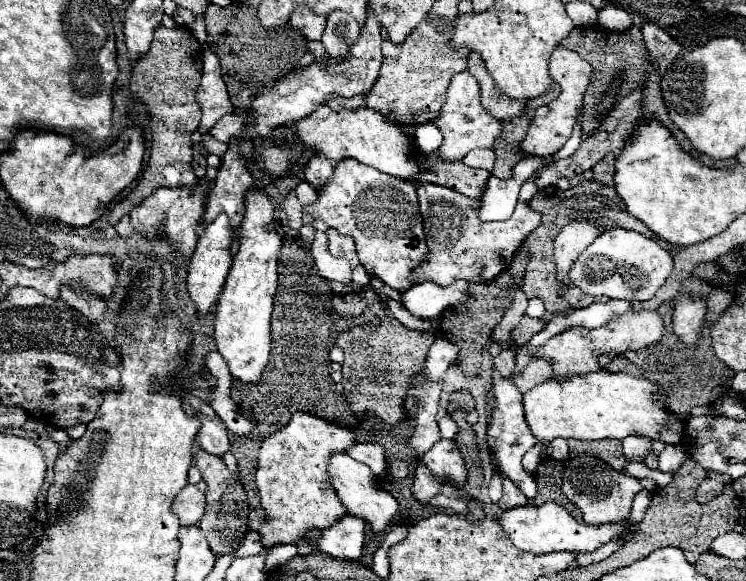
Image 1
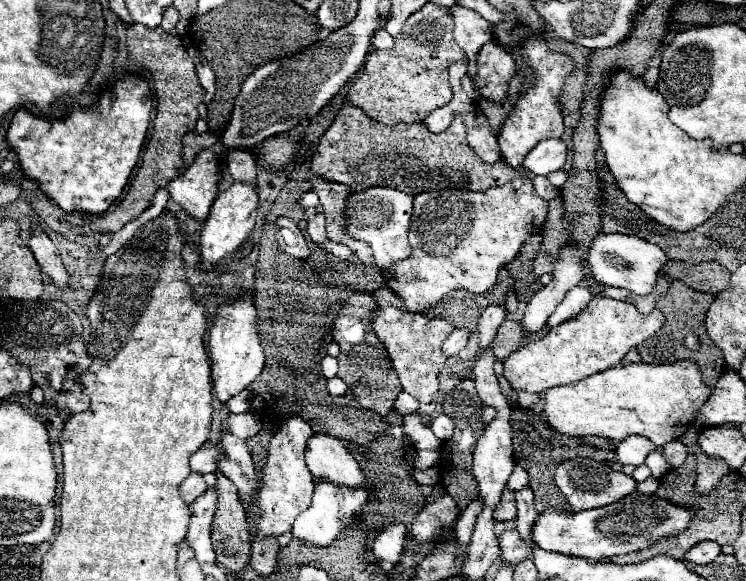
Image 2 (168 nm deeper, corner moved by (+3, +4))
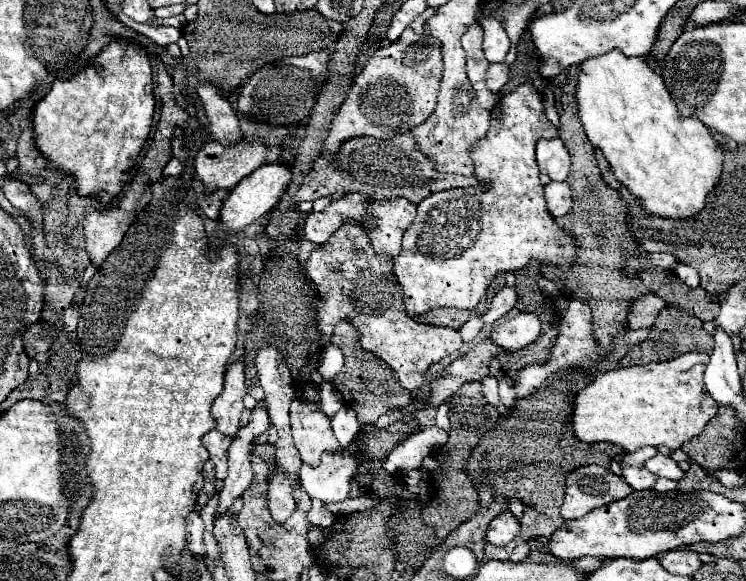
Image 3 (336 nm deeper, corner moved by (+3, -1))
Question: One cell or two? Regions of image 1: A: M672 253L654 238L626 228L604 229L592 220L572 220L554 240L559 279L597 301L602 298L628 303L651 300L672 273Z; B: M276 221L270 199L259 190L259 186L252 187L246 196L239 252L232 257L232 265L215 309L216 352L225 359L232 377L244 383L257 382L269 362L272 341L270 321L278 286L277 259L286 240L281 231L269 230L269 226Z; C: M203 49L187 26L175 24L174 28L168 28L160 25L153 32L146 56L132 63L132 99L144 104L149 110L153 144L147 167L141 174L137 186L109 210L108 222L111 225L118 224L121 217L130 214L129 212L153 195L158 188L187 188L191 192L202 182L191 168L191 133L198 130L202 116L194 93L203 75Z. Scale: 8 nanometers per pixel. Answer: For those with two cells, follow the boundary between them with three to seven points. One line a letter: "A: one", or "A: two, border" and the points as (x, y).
A: two, border (603, 228), (599, 235), (574, 260), (568, 269), (567, 274), (570, 284)
B: one
C: one

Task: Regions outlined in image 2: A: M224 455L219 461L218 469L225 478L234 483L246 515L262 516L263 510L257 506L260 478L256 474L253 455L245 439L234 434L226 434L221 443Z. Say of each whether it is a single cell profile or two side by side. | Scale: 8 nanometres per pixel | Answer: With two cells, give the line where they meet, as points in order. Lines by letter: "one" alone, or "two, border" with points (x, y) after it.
A: one

